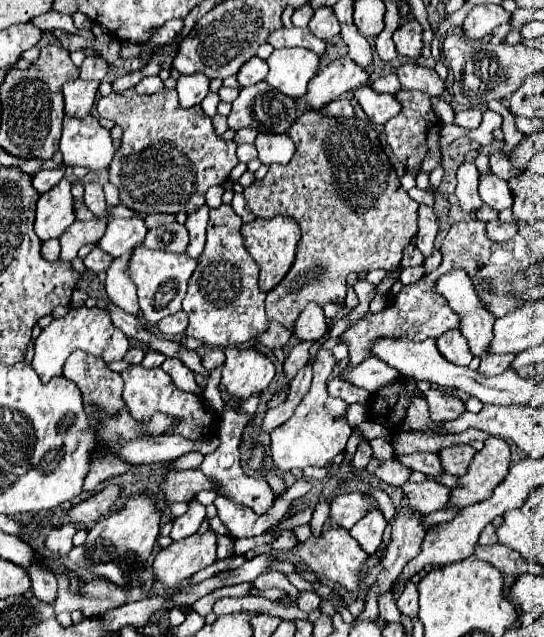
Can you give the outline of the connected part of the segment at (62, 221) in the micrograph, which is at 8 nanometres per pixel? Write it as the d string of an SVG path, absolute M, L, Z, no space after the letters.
M64 177L54 189L50 189L50 193L44 193L38 199L34 231L40 241L60 237L68 229L68 225L74 223L70 185L70 179Z

